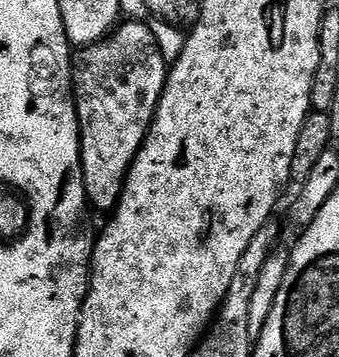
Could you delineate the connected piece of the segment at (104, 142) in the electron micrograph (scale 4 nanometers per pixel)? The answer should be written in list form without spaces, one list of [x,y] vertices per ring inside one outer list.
[[[126,20],[102,41],[83,46],[73,55],[74,103],[78,109],[78,139],[82,153],[82,179],[86,201],[98,210],[113,211],[117,206],[132,164],[150,131],[152,120],[166,87],[168,63],[154,39],[154,31],[145,21]]]

